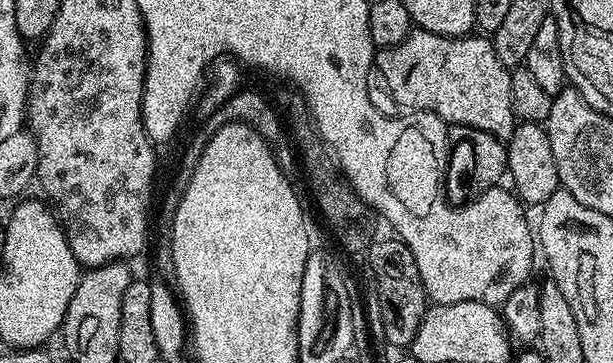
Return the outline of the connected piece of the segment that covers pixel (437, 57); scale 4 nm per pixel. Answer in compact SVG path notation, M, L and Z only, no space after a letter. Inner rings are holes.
M414 27L399 45L378 49L374 65L377 72L378 69L382 72L391 99L403 105L406 108L403 110L439 117L450 125L476 127L505 143L510 140L516 124L510 90L511 70L500 63L489 36L474 36L445 37Z

